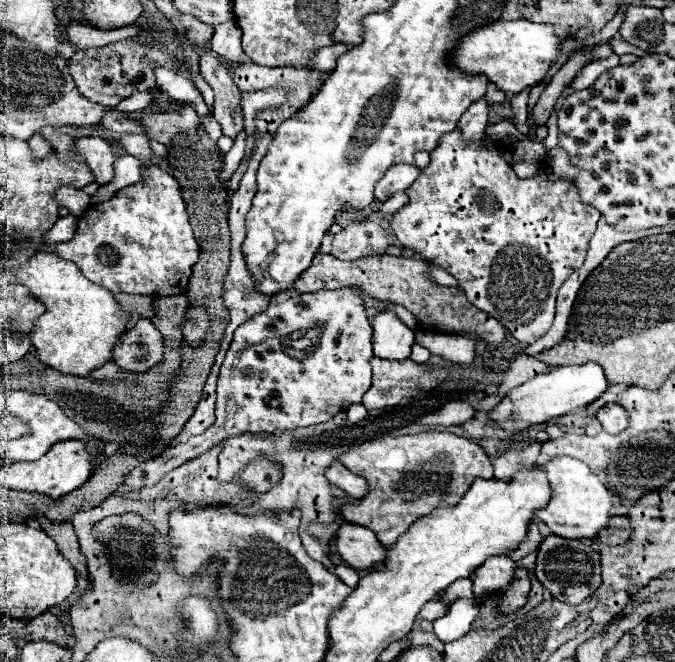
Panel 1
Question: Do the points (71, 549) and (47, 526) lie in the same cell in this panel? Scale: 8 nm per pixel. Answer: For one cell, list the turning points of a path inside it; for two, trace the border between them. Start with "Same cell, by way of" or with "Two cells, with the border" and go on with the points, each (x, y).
Same cell, by way of (62, 537)

